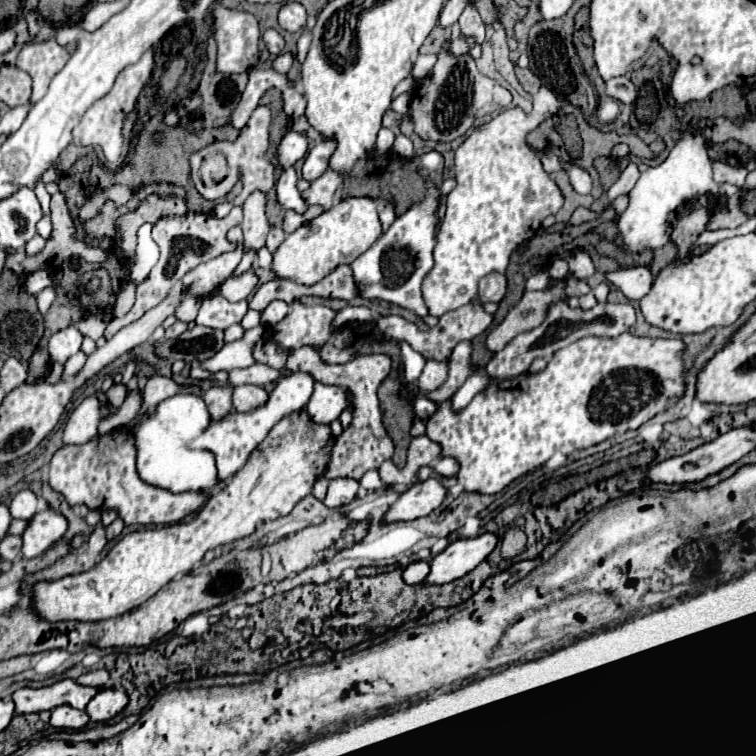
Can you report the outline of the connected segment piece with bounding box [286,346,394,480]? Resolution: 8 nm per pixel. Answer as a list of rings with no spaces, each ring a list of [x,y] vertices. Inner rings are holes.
[[[310,346],[310,348],[298,348],[298,350],[290,352],[286,368],[292,370],[292,372],[296,372],[296,370],[308,372],[314,380],[318,380],[322,384],[346,386],[350,390],[350,394],[352,394],[354,420],[338,436],[338,440],[334,444],[332,458],[330,458],[330,464],[326,468],[326,474],[324,474],[328,480],[334,480],[334,478],[360,480],[364,476],[364,472],[378,470],[384,460],[392,458],[394,442],[392,442],[386,428],[384,428],[380,406],[378,406],[378,396],[376,396],[378,386],[390,374],[390,356],[386,356],[386,354],[366,354],[366,356],[354,358],[350,364],[324,364],[322,358],[318,356],[318,352]],[[342,380],[346,380],[346,384],[342,384]]]

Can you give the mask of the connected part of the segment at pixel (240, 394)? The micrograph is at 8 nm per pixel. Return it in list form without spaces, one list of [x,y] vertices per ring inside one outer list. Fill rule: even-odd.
[[[244,384],[234,390],[234,410],[236,412],[252,412],[268,402],[268,392],[262,386]]]

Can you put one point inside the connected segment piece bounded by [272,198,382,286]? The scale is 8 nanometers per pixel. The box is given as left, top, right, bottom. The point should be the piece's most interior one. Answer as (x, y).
(339, 236)

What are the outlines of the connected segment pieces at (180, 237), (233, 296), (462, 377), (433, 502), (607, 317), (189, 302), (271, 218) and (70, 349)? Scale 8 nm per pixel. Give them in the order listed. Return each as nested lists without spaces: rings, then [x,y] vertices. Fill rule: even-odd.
[[[234,206],[229,215],[222,220],[218,220],[214,214],[186,214],[186,216],[176,216],[176,218],[162,218],[154,224],[152,228],[152,238],[160,248],[160,260],[158,264],[152,268],[150,276],[136,288],[136,304],[134,308],[124,316],[124,318],[112,318],[106,326],[104,336],[110,338],[114,336],[120,328],[124,328],[126,324],[142,318],[150,308],[158,306],[168,294],[170,290],[184,278],[186,272],[190,272],[192,268],[196,268],[200,262],[212,260],[224,252],[232,252],[236,250],[236,244],[230,244],[226,240],[226,232],[232,226],[238,226],[243,219],[241,207]]]
[[[250,266],[246,272],[242,272],[236,278],[230,278],[226,284],[222,284],[220,294],[230,300],[230,302],[240,302],[250,298],[250,294],[256,290],[258,286],[258,276],[256,276],[256,268]]]
[[[460,342],[460,344],[454,348],[454,352],[452,352],[452,356],[450,356],[450,360],[448,360],[450,372],[448,372],[448,380],[444,383],[444,392],[442,392],[442,389],[440,390],[440,394],[439,390],[430,392],[430,394],[426,395],[428,399],[434,402],[447,400],[449,398],[447,394],[448,396],[452,395],[453,389],[457,389],[457,384],[464,384],[470,374],[478,372],[478,370],[472,366],[470,354],[472,354],[472,344],[470,344],[470,342]]]
[[[428,478],[420,484],[414,484],[408,492],[404,492],[384,514],[382,522],[400,522],[400,520],[416,520],[428,516],[436,510],[446,496],[446,488],[438,478]]]
[[[564,300],[556,302],[550,306],[548,316],[544,324],[530,332],[518,334],[514,340],[510,340],[504,350],[496,352],[492,360],[486,366],[488,376],[494,380],[512,380],[516,376],[522,376],[528,372],[530,364],[534,358],[546,358],[552,356],[556,350],[566,348],[568,344],[584,338],[584,336],[620,336],[622,332],[628,332],[636,322],[634,308],[630,304],[596,304],[592,310],[582,310],[582,308],[570,308]]]
[[[186,296],[186,298],[178,304],[178,308],[174,310],[174,316],[176,316],[178,320],[186,322],[186,324],[192,324],[194,318],[196,318],[196,314],[198,314],[200,302],[202,302],[202,300],[198,300],[196,296]]]
[[[276,190],[268,192],[268,198],[266,198],[266,216],[268,216],[268,222],[272,226],[280,226],[282,220],[284,220],[284,210],[276,202]]]
[[[68,326],[60,332],[56,332],[48,344],[48,352],[50,352],[52,362],[64,364],[70,356],[74,356],[80,350],[80,344],[82,344],[82,334],[78,332],[76,326]]]

